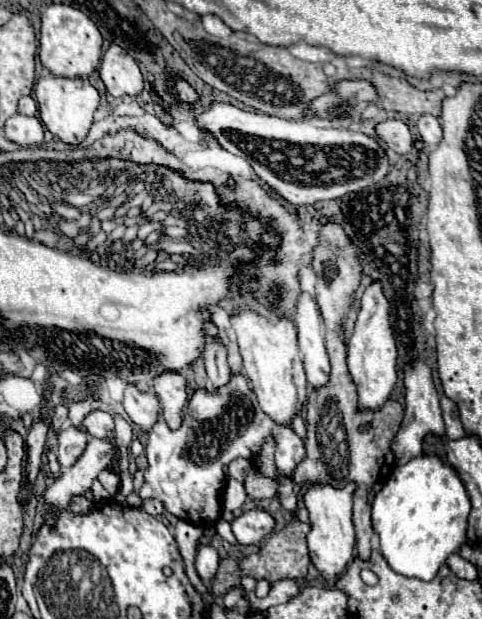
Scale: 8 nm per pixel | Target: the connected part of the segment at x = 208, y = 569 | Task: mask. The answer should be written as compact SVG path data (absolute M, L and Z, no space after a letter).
M197 545L195 569L201 579L213 579L219 567L219 553L213 545Z

